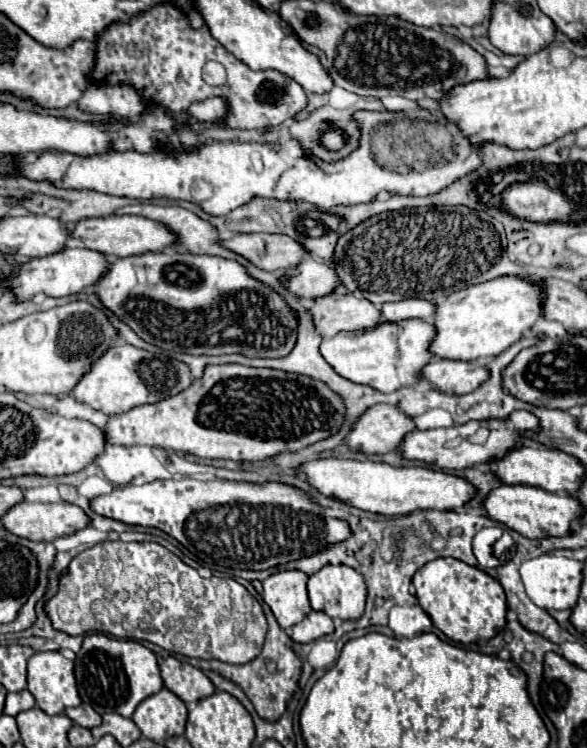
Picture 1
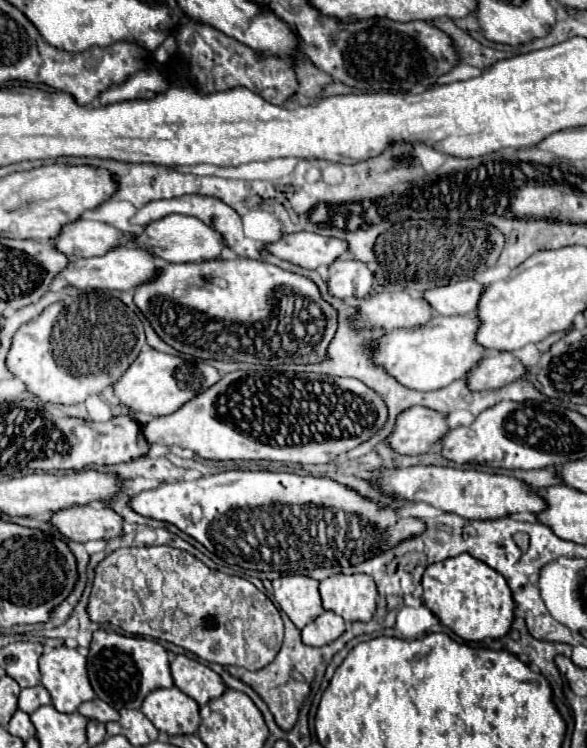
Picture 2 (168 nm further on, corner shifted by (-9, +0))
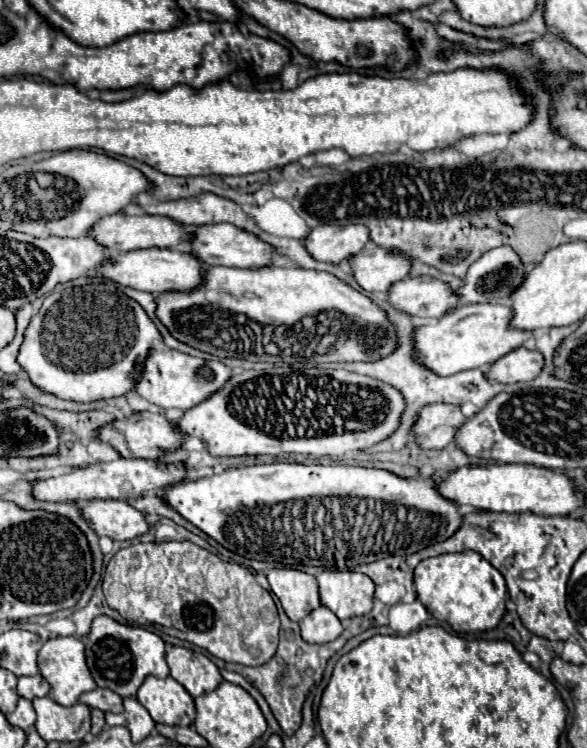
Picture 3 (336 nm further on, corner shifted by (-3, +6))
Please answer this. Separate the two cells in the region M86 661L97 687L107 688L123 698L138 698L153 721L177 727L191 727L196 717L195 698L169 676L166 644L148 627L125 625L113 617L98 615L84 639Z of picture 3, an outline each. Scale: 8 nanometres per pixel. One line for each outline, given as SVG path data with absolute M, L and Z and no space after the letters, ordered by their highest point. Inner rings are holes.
M98 615L84 642L87 665L97 687L112 690L123 698L135 698L149 675L164 678L170 674L165 659L166 644L148 627L124 625L113 617Z
M149 675L138 688L136 697L157 724L177 727L191 727L194 724L195 698L174 677Z

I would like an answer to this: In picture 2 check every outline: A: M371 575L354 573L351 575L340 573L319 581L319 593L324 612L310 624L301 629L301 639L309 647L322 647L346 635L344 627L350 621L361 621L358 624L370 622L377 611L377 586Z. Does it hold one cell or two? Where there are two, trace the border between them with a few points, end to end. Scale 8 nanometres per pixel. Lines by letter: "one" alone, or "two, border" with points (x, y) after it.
A: two, border (324, 610), (335, 612), (347, 623)

